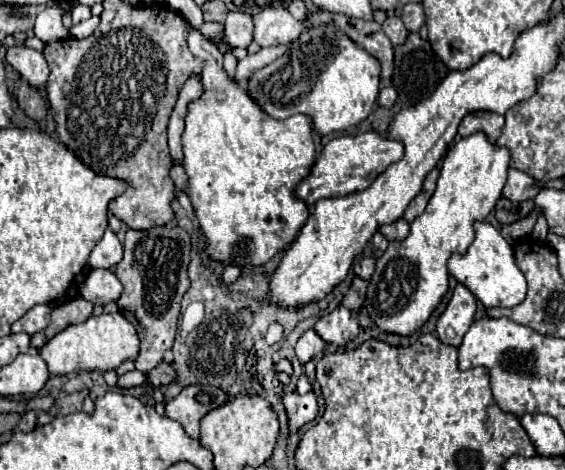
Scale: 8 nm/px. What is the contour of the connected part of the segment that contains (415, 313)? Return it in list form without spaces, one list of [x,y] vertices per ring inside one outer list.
[[[474,132],[466,138],[460,138],[446,152],[440,176],[436,182],[436,190],[426,206],[426,210],[410,224],[410,234],[400,242],[390,242],[388,250],[378,258],[376,272],[368,284],[366,308],[374,320],[374,324],[386,332],[396,332],[402,336],[410,336],[416,332],[434,312],[438,302],[448,290],[448,258],[452,252],[464,252],[468,244],[474,240],[474,222],[486,220],[496,200],[502,196],[502,188],[506,184],[506,172],[510,166],[510,152],[504,146],[496,146],[484,132]]]

